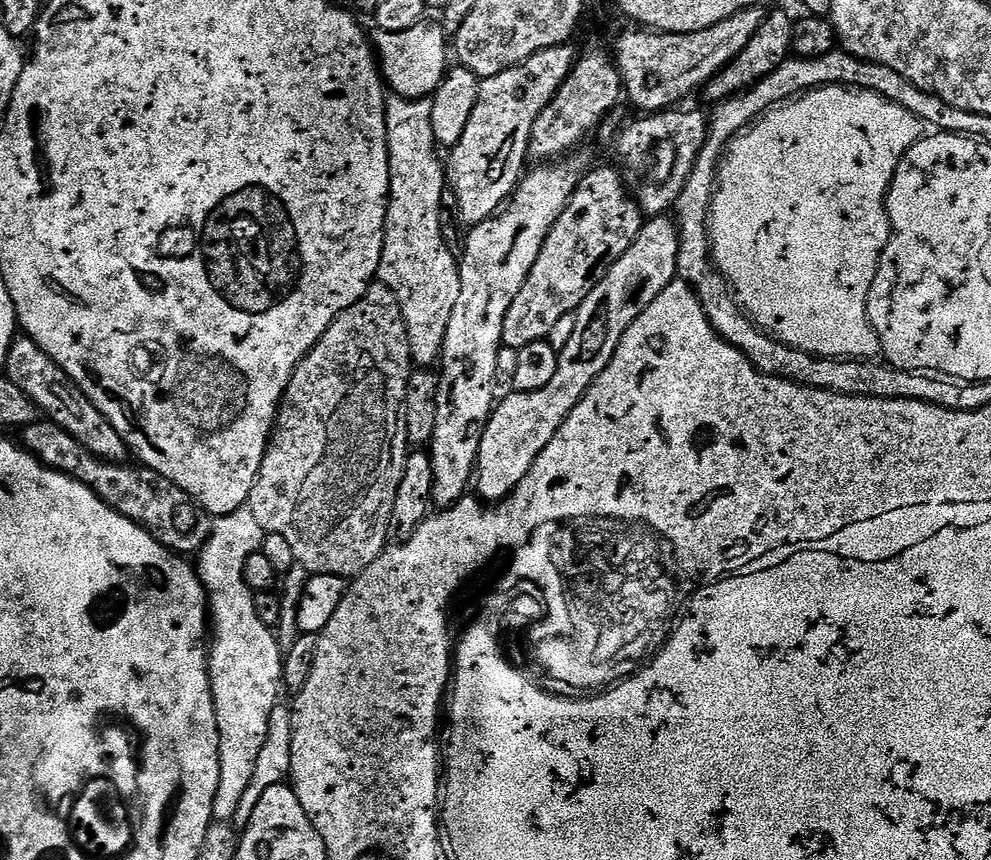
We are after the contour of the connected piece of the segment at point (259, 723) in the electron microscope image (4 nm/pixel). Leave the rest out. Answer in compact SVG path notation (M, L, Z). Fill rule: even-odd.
M245 506L234 510L229 516L221 516L213 523L212 534L207 543L198 553L198 571L200 573L200 581L204 584L204 590L208 593L208 601L210 603L210 624L214 629L214 643L210 648L210 657L208 660L208 676L212 680L212 697L214 698L214 706L216 707L216 717L218 718L218 730L220 731L220 786L216 801L214 802L213 817L220 822L232 822L235 818L235 811L238 810L239 804L243 800L248 788L252 782L257 779L257 768L259 766L259 755L262 748L267 742L267 734L271 726L271 715L277 705L281 703L280 692L282 693L282 681L284 679L284 665L286 661L285 653L282 651L279 641L277 640L277 633L273 629L268 628L265 622L262 622L256 609L256 597L254 589L248 583L248 561L261 551L264 547L264 539L266 537L265 530L258 524L258 518L254 518L251 508Z

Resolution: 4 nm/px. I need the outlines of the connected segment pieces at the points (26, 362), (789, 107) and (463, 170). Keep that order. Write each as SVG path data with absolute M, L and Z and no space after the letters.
M18 338L12 344L6 375L36 403L37 408L51 423L65 428L98 459L113 462L129 459L130 449L118 434L118 430L114 430L112 423L98 411L94 402L52 361L50 354L46 354L46 350L42 350L42 346L38 346L31 338Z
M837 86L837 87L834 87L834 88L818 88L818 89L815 89L815 90L813 90L813 91L811 91L811 92L809 92L809 93L807 93L807 94L804 94L804 95L801 95L801 96L800 96L800 97L799 97L799 98L796 98L796 99L793 99L793 100L792 100L792 101L791 101L791 102L788 102L788 103L785 103L785 104L784 104L784 105L783 105L783 106L780 106L780 107L777 107L777 108L776 108L776 109L775 109L775 110L773 110L773 111L771 111L771 112L769 112L769 113L767 113L767 115L765 115L765 116L764 116L764 117L763 117L763 118L761 118L761 119L759 119L759 120L757 120L757 121L755 121L755 123L753 123L753 124L752 124L752 125L751 125L751 127L749 127L749 128L748 128L748 129L747 129L747 130L745 130L745 131L743 131L743 132L741 132L741 133L740 133L740 135L739 135L739 136L737 136L737 137L735 137L735 139L733 139L733 141L732 141L732 143L731 143L731 145L730 145L730 147L729 147L729 148L728 148L728 149L727 149L727 152L726 152L726 155L725 155L725 156L724 156L724 157L723 157L723 160L722 160L722 163L721 163L721 164L720 164L720 165L719 165L719 168L718 168L718 173L719 173L719 172L720 172L720 180L719 180L719 176L718 176L718 183L717 183L717 184L716 184L716 185L715 185L715 188L714 188L714 197L713 197L713 204L712 204L712 211L711 211L711 213L710 213L710 235L711 235L711 237L712 237L712 253L713 253L713 259L714 259L714 262L715 262L715 264L716 264L716 266L717 266L717 267L718 267L718 270L719 270L719 272L720 272L720 274L721 274L721 275L722 275L722 276L724 276L724 278L725 278L725 279L726 279L726 280L727 280L727 281L728 281L728 283L729 283L729 285L730 285L730 287L731 287L731 289L732 289L732 291L733 291L733 293L734 293L734 295L735 295L735 297L736 297L736 299L737 299L737 300L739 300L739 301L740 301L740 303L741 303L741 305L742 305L742 307L743 307L743 309L744 309L744 311L745 311L745 312L747 312L747 313L748 313L748 315L749 315L749 316L751 316L751 317L752 317L752 319L753 319L753 320L755 320L755 321L756 321L756 324L757 324L757 327L760 327L760 328L762 328L762 329L764 329L764 331L765 331L765 332L767 332L767 333L768 333L768 335L769 335L769 336L774 336L774 337L776 337L776 339L777 339L777 340L780 340L780 341L781 341L781 342L783 342L783 343L784 343L784 344L788 344L788 345L790 345L790 347L792 347L792 348L797 348L797 349L798 349L798 350L806 350L806 351L807 351L807 352L809 352L809 353L810 353L810 354L814 354L814 355L815 355L815 356L829 356L829 357L830 357L830 358L834 358L834 359L835 359L835 360L872 360L872 359L873 359L873 358L876 358L876 357L879 357L879 356L880 356L880 355L881 355L881 352L882 352L882 349L881 349L881 347L880 347L880 335L879 335L879 334L878 334L878 333L876 333L876 327L875 327L875 326L873 326L873 324L872 324L872 323L871 323L871 322L870 322L870 321L868 321L868 299L869 299L869 298L870 298L870 290L871 290L871 289L872 289L872 287L873 287L873 286L874 286L874 282L875 282L875 281L876 281L876 275L877 275L877 274L878 274L878 270L879 270L879 269L880 269L880 259L881 259L881 258L882 258L882 254L883 254L883 253L884 253L884 251L885 251L885 250L886 250L886 246L887 246L887 245L888 245L888 243L889 243L889 242L890 242L890 241L892 241L892 234L893 234L893 231L892 231L892 219L891 219L891 218L890 218L890 217L889 217L889 216L888 216L888 192L889 192L889 190L891 190L891 189L892 189L892 180L893 180L893 179L895 179L895 177L896 177L896 174L897 174L897 172L899 172L899 170L900 170L900 164L901 164L901 162L903 162L903 161L904 161L904 155L906 155L906 154L907 154L907 153L908 153L908 151L910 151L910 150L911 150L911 148L912 148L912 147L913 147L913 146L914 146L914 145L916 145L916 144L917 144L917 143L918 143L918 142L919 142L919 140L923 140L923 139L924 139L924 137L925 137L925 135L926 135L926 125L925 125L925 123L924 123L924 121L922 121L922 120L919 120L919 119L918 119L918 118L917 118L917 116L915 116L915 115L914 115L914 114L910 114L910 113L909 113L909 112L907 112L907 111L906 111L906 110L905 110L905 108L903 108L903 107L902 107L902 106L898 106L898 105L897 105L897 104L895 104L895 103L894 103L894 102L890 102L890 101L889 101L889 100L887 100L887 99L886 99L886 98L885 98L885 97L884 97L884 96L879 96L879 95L878 95L878 94L877 94L877 92L867 92L867 91L866 91L866 89L864 89L864 88L841 88L841 87L839 87L839 86Z
M566 43L542 50L502 74L481 80L478 106L474 106L470 126L466 126L462 142L450 149L452 157L446 160L446 180L468 226L497 215L515 193L526 172L524 163L530 160L528 144L532 141L534 122L538 122L538 114L546 110L577 64L578 52L572 47Z

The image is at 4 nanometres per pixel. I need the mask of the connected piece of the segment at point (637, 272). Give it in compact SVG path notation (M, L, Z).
M662 215L649 219L644 229L638 234L638 238L630 246L630 250L626 250L626 254L618 258L610 274L606 274L606 278L602 278L602 282L594 286L591 294L580 303L575 313L574 334L570 342L559 349L560 361L553 381L544 386L542 390L516 391L493 407L492 417L489 418L486 430L482 434L478 475L474 480L474 488L480 491L478 496L481 501L507 500L514 489L526 478L526 474L530 474L538 454L542 454L542 450L550 446L562 422L566 422L566 418L574 410L574 406L578 406L580 399L588 393L592 383L604 373L606 366L610 366L626 330L630 330L630 326L634 326L634 322L644 313L646 306L650 306L650 302L654 302L654 298L658 298L658 294L662 294L662 290L666 290L666 286L670 286L670 282L677 279L680 230L675 219L668 219L672 218Z

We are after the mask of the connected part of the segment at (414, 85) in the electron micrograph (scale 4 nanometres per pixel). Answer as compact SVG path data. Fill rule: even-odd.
M421 22L401 32L377 31L374 50L384 77L384 83L392 88L401 100L426 100L440 88L450 71L450 36L443 23Z

